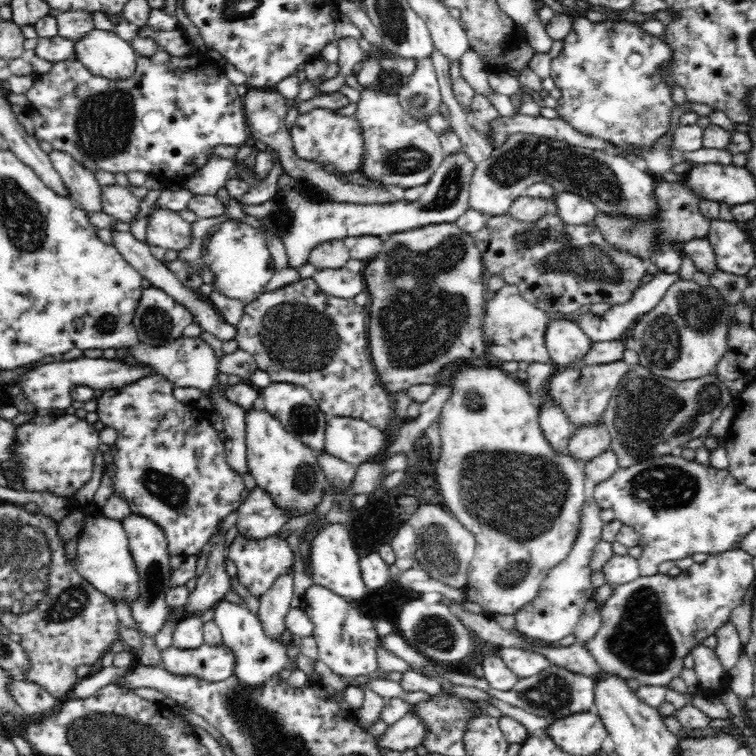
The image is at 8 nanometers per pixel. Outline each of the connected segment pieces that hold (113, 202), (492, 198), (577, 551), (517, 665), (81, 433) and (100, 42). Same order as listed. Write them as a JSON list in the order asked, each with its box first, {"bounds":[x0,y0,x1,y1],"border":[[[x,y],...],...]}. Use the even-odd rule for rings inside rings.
[{"bounds":[102,184,140,222],"border":[[[115,184],[114,186],[102,187],[103,211],[112,216],[115,222],[134,222],[140,212],[140,201],[128,188]]]},{"bounds":[470,133,659,219],"border":[[[516,133],[502,138],[502,144],[493,147],[490,158],[484,159],[475,166],[470,183],[470,207],[492,217],[509,212],[513,202],[525,195],[525,191],[536,182],[550,184],[557,193],[572,192],[593,202],[599,212],[610,215],[622,215],[635,219],[659,219],[658,205],[654,191],[657,177],[650,172],[642,171],[634,163],[619,154],[607,151],[592,150],[574,146],[562,140],[546,138],[536,134]]]},{"bounds":[515,489,605,645],"border":[[[587,489],[585,495],[588,497],[588,499],[586,499],[585,505],[579,510],[580,532],[578,532],[578,536],[576,536],[576,542],[574,542],[574,546],[572,546],[570,549],[568,556],[562,562],[559,562],[556,566],[553,566],[552,570],[550,570],[550,572],[543,578],[543,581],[540,585],[540,592],[527,605],[524,605],[520,610],[515,612],[515,629],[518,630],[518,632],[521,632],[524,637],[528,637],[529,639],[537,641],[538,643],[543,643],[545,645],[558,645],[559,640],[562,640],[562,638],[566,638],[566,636],[572,634],[574,632],[574,626],[578,624],[580,617],[586,610],[586,605],[588,602],[590,602],[590,600],[592,600],[592,594],[594,594],[595,588],[592,585],[592,580],[590,579],[590,575],[592,574],[592,571],[590,571],[590,558],[592,558],[592,552],[594,548],[596,548],[596,545],[601,542],[601,535],[603,534],[603,527],[605,525],[604,522],[600,520],[600,511],[602,508],[594,500],[591,490]]]},{"bounds":[498,648,551,679],"border":[[[503,648],[498,650],[502,660],[518,676],[526,679],[546,670],[551,665],[544,656],[533,651],[533,648]]]},{"bounds":[13,415,100,498],"border":[[[76,415],[34,416],[16,428],[18,440],[13,443],[14,459],[28,492],[50,492],[69,498],[92,478],[94,456],[100,448],[99,432]]]},{"bounds":[75,28,137,80],"border":[[[94,28],[82,39],[77,42],[75,59],[92,74],[112,80],[126,80],[134,76],[137,62],[135,50],[113,30]]]}]

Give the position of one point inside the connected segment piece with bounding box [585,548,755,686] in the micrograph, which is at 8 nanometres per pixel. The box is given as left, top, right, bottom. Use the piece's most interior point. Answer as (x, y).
(649, 625)

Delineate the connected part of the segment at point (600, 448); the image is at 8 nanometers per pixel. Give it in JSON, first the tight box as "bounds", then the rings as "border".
{"bounds":[568,422,611,461],"border":[[[604,422],[590,427],[574,429],[572,439],[568,444],[568,454],[576,461],[592,461],[611,446],[611,437]]]}

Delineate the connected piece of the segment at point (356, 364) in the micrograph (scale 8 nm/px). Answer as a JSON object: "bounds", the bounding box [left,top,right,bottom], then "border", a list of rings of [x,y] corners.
{"bounds":[235,277,396,435],"border":[[[311,277],[264,291],[255,301],[245,305],[235,326],[236,340],[240,349],[254,356],[258,369],[266,371],[273,383],[304,386],[327,417],[356,418],[392,435],[396,428],[393,422],[396,402],[379,381],[369,353],[368,317],[366,307],[356,304],[354,299],[326,296]]]}

